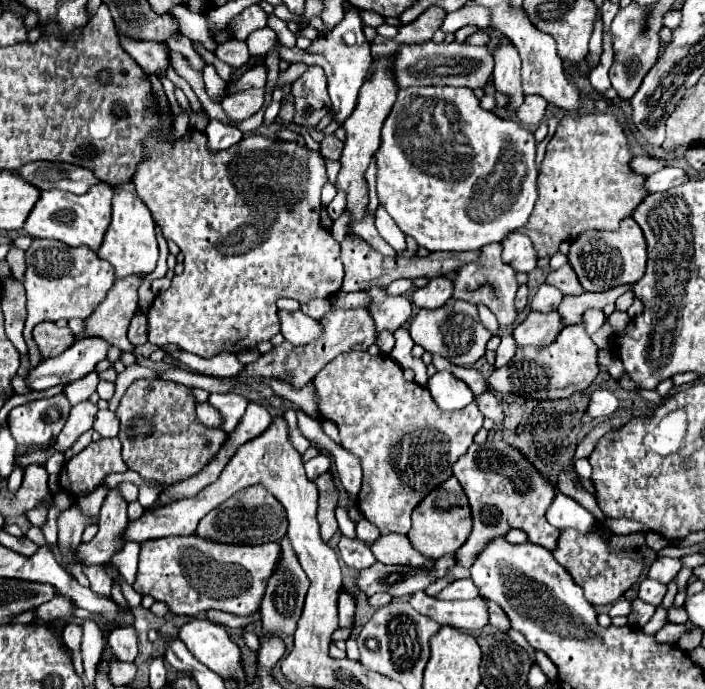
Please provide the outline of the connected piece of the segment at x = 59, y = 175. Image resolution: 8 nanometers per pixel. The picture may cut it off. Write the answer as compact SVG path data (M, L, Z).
M31 162L21 166L17 172L39 190L57 188L71 194L85 194L99 182L91 170L65 162Z

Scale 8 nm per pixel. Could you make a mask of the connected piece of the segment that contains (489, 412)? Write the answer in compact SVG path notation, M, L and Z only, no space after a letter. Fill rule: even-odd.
M487 390L487 394L479 394L475 398L477 406L479 406L479 412L485 416L485 418L491 418L495 424L501 424L503 422L503 408L499 404L499 400L495 398L493 392Z

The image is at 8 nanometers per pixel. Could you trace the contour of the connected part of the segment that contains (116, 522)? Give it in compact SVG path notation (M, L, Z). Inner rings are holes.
M111 490L99 514L99 532L91 542L79 546L77 560L85 564L93 564L93 560L111 562L125 546L123 530L127 530L127 522L127 502L117 490Z

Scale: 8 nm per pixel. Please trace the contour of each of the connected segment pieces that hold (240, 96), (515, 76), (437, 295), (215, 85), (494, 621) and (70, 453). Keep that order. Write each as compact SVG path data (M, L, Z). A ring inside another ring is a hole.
M251 88L251 90L227 94L221 100L221 106L223 106L225 114L229 116L229 120L243 122L243 120L251 118L263 106L263 88L261 90Z
M501 36L499 44L493 50L495 58L495 70L493 70L493 82L499 92L505 92L511 96L509 110L517 110L523 102L523 90L521 90L521 60L515 50L515 46L509 42L509 38Z
M445 276L433 278L429 280L427 286L417 288L413 294L413 302L419 308L441 308L449 298L451 298L451 290L453 290L453 282Z
M205 66L205 70L203 70L203 78L205 78L205 90L207 90L209 98L213 98L215 102L219 102L219 100L223 98L223 94L227 92L229 82L219 80L219 74L215 72L213 66Z
M489 602L489 622L491 622L491 626L495 626L503 632L507 632L511 628L507 622L507 614L503 614L503 610L495 602Z
M90 429L82 434L69 450L64 452L65 461L69 461L75 454L78 454L83 448L87 447L92 442L92 434L94 430Z

